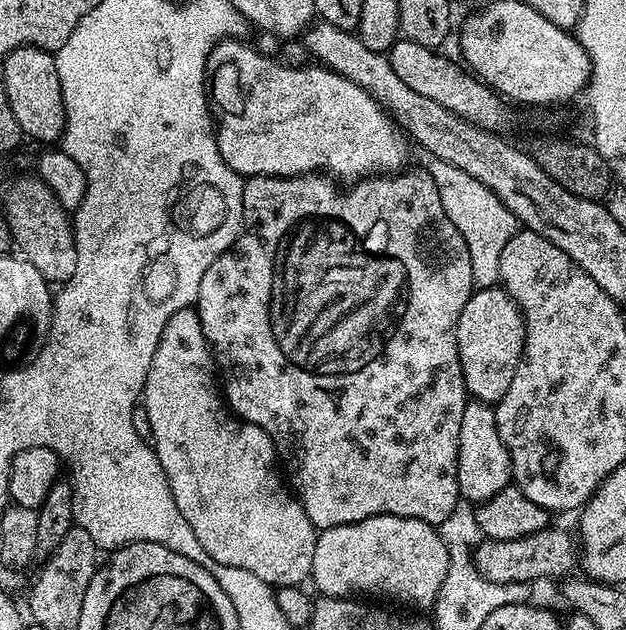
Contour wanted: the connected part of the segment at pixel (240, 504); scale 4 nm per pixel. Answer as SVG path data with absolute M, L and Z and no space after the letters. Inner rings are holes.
M193 307L176 310L176 314L168 318L164 334L160 334L156 354L152 354L152 366L148 366L140 404L147 410L149 439L168 478L176 510L180 510L180 514L184 514L184 522L192 526L196 542L200 542L216 562L252 570L252 574L264 578L264 582L271 586L301 585L302 579L307 579L312 570L318 532L308 514L304 514L304 506L297 495L284 483L272 438L268 438L260 426L238 419L224 403L210 346Z

